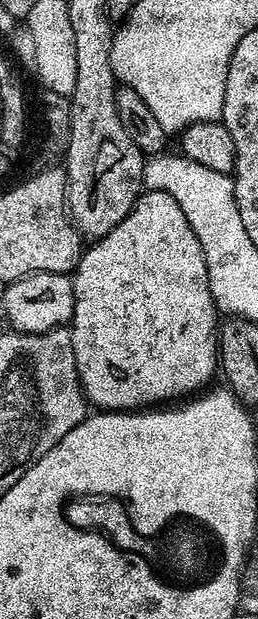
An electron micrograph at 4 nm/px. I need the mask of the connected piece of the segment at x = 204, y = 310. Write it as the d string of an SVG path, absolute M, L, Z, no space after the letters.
M143 191L135 202L134 208L128 214L128 218L124 218L124 222L120 222L120 226L113 228L107 236L93 241L83 251L78 267L72 273L72 279L74 282L74 313L68 325L72 338L72 354L76 354L76 370L82 383L82 391L87 401L95 409L108 412L149 410L155 406L165 405L167 402L178 402L183 398L190 398L201 393L211 383L209 380L213 378L214 372L216 376L220 368L218 358L220 313L214 306L212 290L208 286L208 266L204 260L204 250L200 246L200 238L196 238L196 230L192 230L184 210L180 210L180 206L176 202L176 198L172 198L172 194Z

